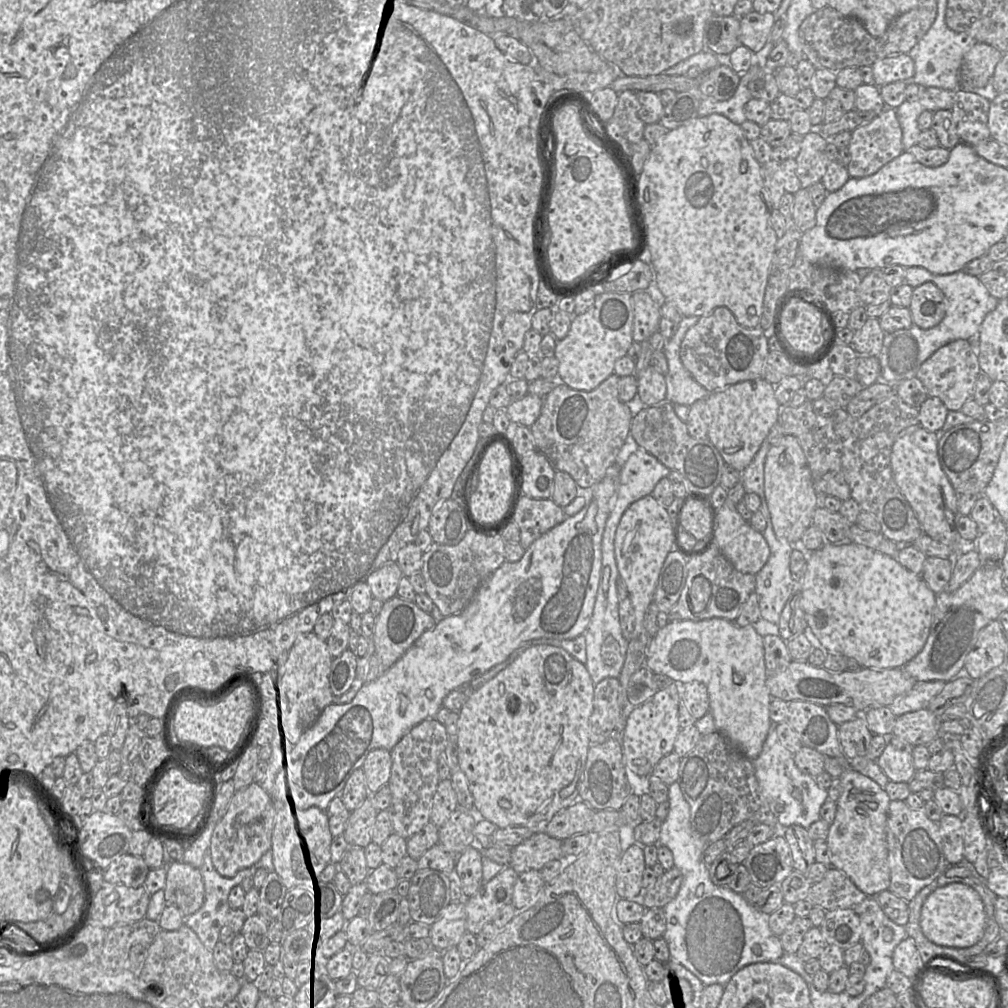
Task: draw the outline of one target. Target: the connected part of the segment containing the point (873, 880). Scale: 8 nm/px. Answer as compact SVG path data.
M852 768L839 779L841 795L826 839L831 866L844 872L867 896L876 896L890 884L886 829L891 800L884 788Z

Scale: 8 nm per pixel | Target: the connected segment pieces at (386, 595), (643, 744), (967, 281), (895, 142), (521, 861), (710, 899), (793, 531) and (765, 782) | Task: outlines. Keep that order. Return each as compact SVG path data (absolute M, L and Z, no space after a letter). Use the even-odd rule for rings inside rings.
M392 561L367 573L365 581L369 585L373 597L386 601L397 596L398 585L403 576L398 564Z
M678 683L658 690L643 704L634 707L626 717L623 732L618 736L623 754L623 764L627 772L639 776L649 776L653 768L674 750L676 737L681 730L679 724L680 695Z
M906 267L906 285L913 288L927 282L937 285L946 299L946 315L935 327L922 329L917 326L886 333L877 358L881 366L880 382L896 386L916 376L920 366L935 351L956 340L975 339L986 315L993 311L999 300L993 297L979 277L958 271L952 274L933 274L921 267Z
M884 108L870 122L857 127L851 134L851 140L847 146L851 159L846 166L851 178L863 178L873 175L885 164L904 152L902 129L894 108Z
M544 826L538 832L516 845L512 853L512 862L518 867L518 873L522 869L540 869L547 862L556 859L565 859L563 854L563 840L550 836L544 830Z
M678 782L669 785L669 813L662 821L659 845L666 846L673 854L674 867L683 876L680 889L673 900L663 907L666 919L666 930L663 939L667 942L670 961L678 963L698 976L707 985L725 986L742 968L764 960L780 960L784 953L780 937L769 927L769 915L749 904L742 894L728 887L715 885L709 875L708 866L703 861L707 845L697 839L691 830L690 806L685 800Z
M784 435L769 449L764 464L764 495L770 520L777 538L789 543L799 541L803 533L812 526L818 497L814 480L799 441L793 435Z
M773 724L769 730L760 755L752 760L758 785L762 796L770 804L780 804L778 823L781 829L792 825L800 825L808 829L813 823L820 820L820 809L828 799L828 791L822 789L815 778L804 774L797 767L794 759L795 754L787 750L779 741L775 730L776 725ZM803 791L809 793L809 799L810 802L813 802L813 806L803 806L801 801Z

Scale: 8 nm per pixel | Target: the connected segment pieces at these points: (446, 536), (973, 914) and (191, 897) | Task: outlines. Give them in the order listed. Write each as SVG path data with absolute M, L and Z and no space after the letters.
M447 499L432 512L428 527L433 541L438 544L456 545L473 529L464 503Z
M950 883L933 891L924 901L919 924L924 936L939 946L967 948L976 944L986 929L986 914L980 895L963 883Z
M183 861L168 864L166 868L163 888L166 905L177 907L183 916L197 912L204 902L204 884L199 868Z

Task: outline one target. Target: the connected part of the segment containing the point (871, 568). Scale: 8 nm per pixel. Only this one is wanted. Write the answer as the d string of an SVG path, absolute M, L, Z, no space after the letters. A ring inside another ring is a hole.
M851 542L842 543L826 543L820 549L813 551L807 562L807 569L801 583L800 607L805 614L808 629L820 642L821 646L832 654L841 654L847 659L855 660L862 668L873 669L893 669L902 668L910 660L912 660L924 647L930 634L933 621L933 610L936 604L935 594L921 578L904 566L902 566L896 558L890 557L879 551L857 545Z

